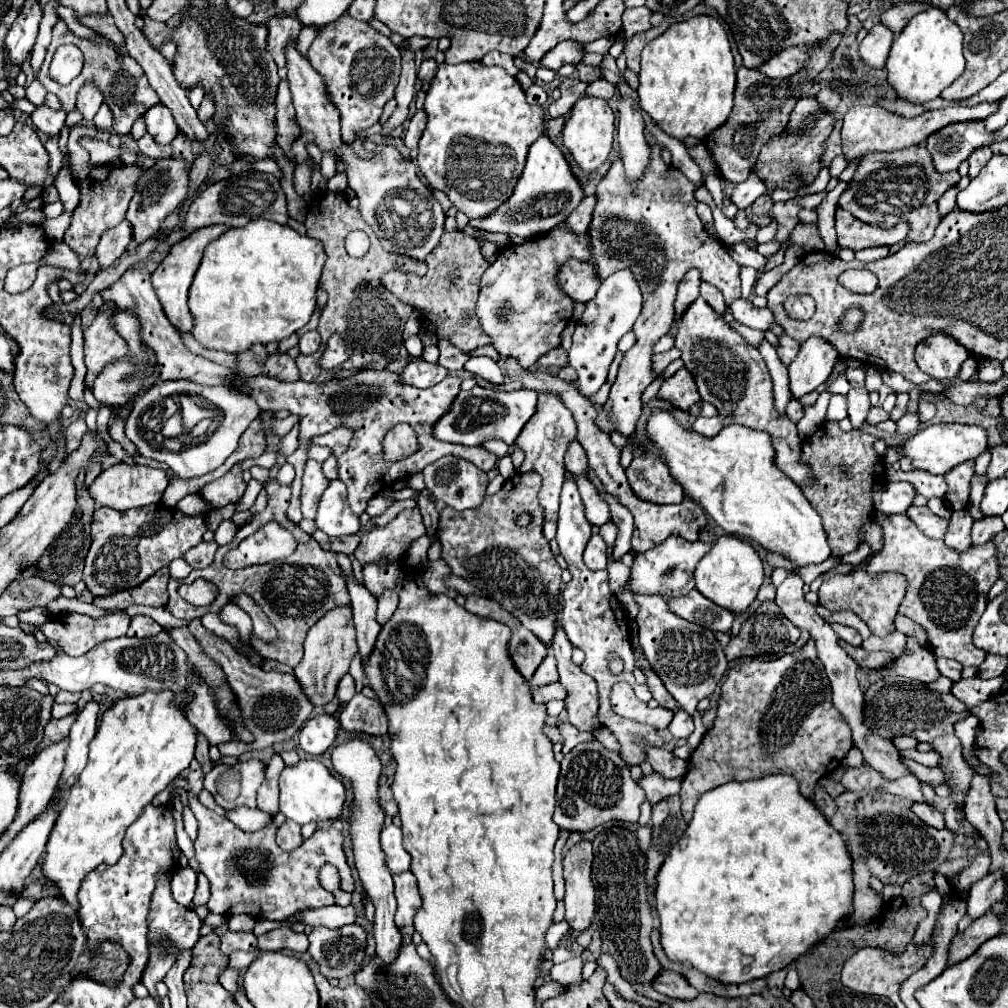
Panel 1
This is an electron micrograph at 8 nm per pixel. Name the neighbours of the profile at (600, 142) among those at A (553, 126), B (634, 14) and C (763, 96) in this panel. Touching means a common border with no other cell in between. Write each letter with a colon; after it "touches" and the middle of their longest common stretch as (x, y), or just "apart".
A: touches (563, 125)
B: apart
C: apart

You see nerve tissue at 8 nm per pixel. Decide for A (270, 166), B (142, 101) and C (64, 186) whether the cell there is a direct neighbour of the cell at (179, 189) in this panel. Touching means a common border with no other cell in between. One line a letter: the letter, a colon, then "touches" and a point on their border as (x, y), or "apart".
A: apart
B: apart
C: apart

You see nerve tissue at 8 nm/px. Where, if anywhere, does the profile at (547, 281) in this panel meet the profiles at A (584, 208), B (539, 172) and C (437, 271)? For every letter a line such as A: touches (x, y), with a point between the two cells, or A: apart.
A: touches (574, 231)
B: touches (545, 233)
C: touches (475, 307)

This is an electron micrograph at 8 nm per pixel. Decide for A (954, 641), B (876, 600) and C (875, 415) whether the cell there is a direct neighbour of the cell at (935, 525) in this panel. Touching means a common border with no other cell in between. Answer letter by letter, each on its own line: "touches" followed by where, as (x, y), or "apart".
A: touches (920, 530)
B: apart
C: apart

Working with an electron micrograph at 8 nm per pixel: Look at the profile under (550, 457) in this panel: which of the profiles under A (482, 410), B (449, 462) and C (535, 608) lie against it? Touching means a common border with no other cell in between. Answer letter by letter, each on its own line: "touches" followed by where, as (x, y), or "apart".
A: touches (529, 419)
B: apart
C: touches (538, 500)

